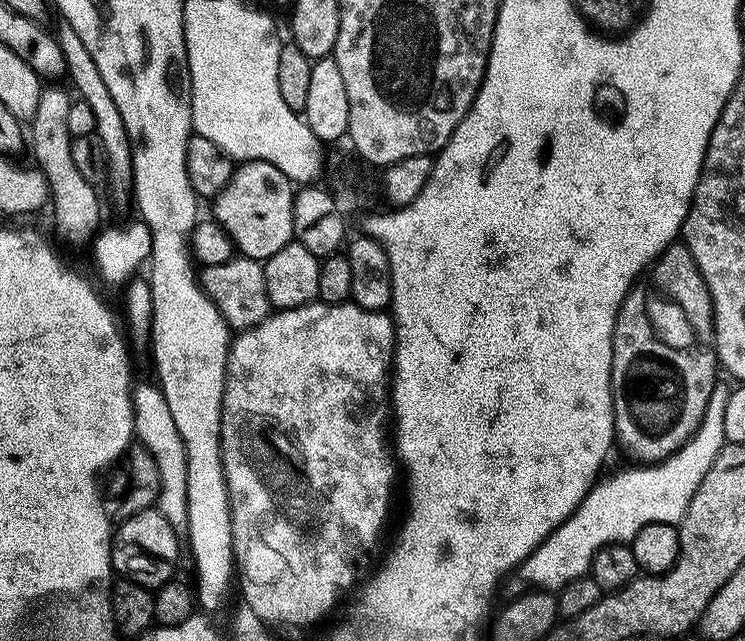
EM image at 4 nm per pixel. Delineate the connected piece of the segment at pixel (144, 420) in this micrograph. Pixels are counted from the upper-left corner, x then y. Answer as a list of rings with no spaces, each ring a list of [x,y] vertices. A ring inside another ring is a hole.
[[[137,385],[133,391],[135,402],[134,422],[136,423],[136,440],[139,447],[150,450],[154,454],[154,462],[158,462],[158,474],[162,474],[162,490],[158,505],[162,514],[170,518],[177,530],[188,526],[188,455],[182,442],[182,434],[178,434],[178,426],[171,415],[170,406],[166,403],[164,393],[157,385]]]

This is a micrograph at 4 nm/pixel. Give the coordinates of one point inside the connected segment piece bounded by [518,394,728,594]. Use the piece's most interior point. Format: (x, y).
(618, 509)

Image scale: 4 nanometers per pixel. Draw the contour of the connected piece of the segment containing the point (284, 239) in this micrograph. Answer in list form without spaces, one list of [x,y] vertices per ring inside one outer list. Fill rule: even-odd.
[[[254,161],[237,167],[232,180],[214,200],[214,205],[216,205],[215,222],[228,232],[229,238],[235,244],[235,251],[241,257],[266,262],[270,258],[274,258],[274,254],[278,254],[278,250],[293,243],[294,206],[296,205],[294,185],[286,174],[282,174],[282,170],[278,166],[268,164],[265,161]]]

